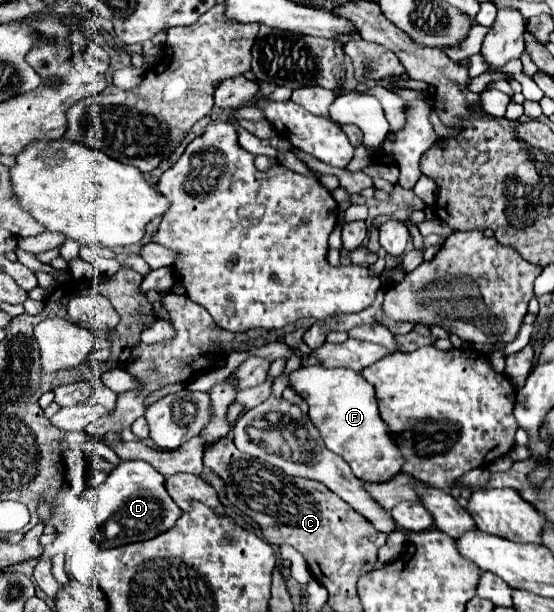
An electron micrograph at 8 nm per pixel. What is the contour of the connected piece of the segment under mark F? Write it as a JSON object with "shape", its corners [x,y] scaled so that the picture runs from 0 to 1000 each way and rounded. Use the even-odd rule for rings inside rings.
{"shape":[[[542,600],[523,613],[523,629],[556,655],[567,694],[578,701],[588,730],[614,743],[635,773],[664,789],[693,789],[718,776],[729,747],[708,714],[708,704],[690,688],[675,632],[635,603],[592,600]]]}

